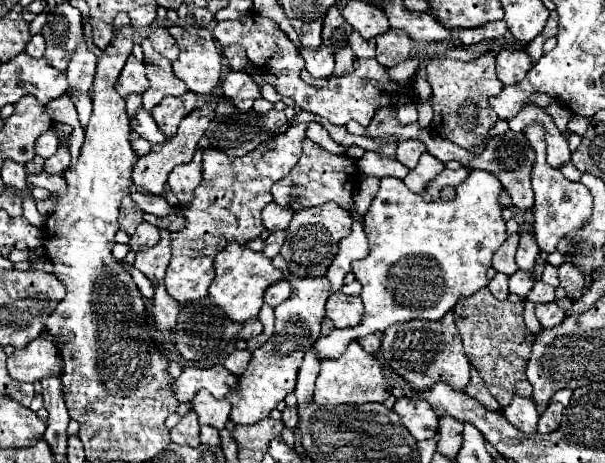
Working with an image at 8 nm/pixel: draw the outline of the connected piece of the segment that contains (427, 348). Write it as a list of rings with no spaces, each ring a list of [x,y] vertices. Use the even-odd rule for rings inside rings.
[[[449,311],[439,321],[423,321],[413,319],[401,325],[393,325],[383,333],[381,353],[387,365],[407,381],[409,389],[415,393],[423,393],[423,389],[431,389],[435,383],[447,383],[449,387],[463,391],[469,383],[469,359],[463,353],[463,343],[459,331],[453,321],[453,313]]]

